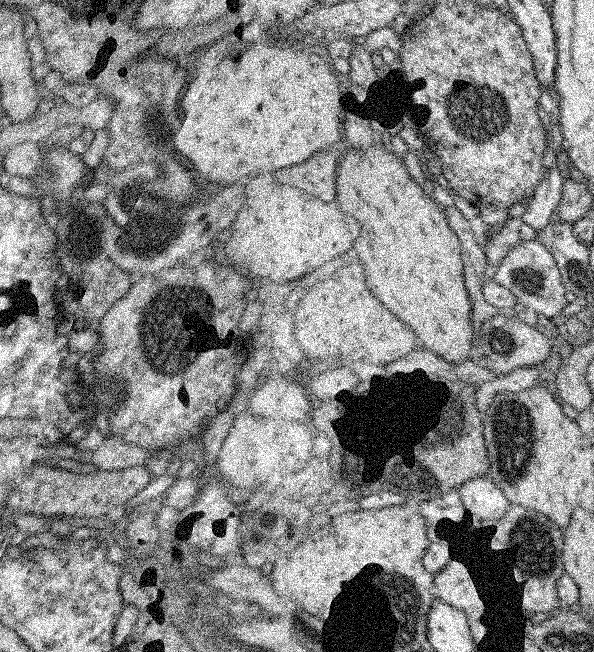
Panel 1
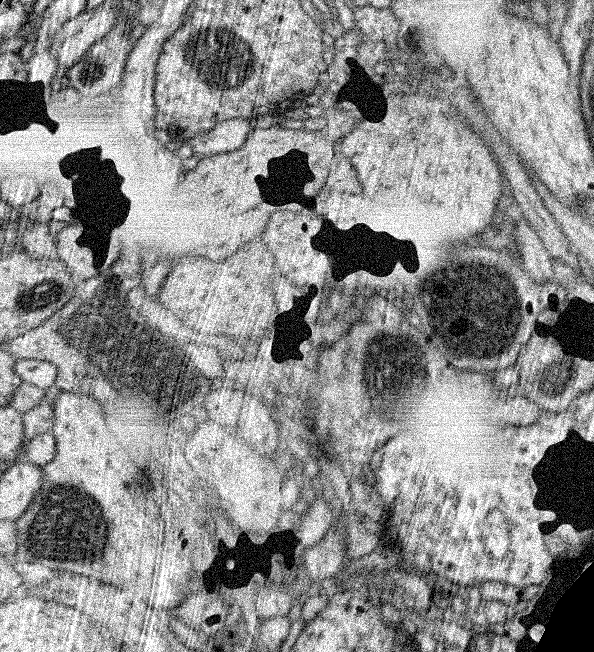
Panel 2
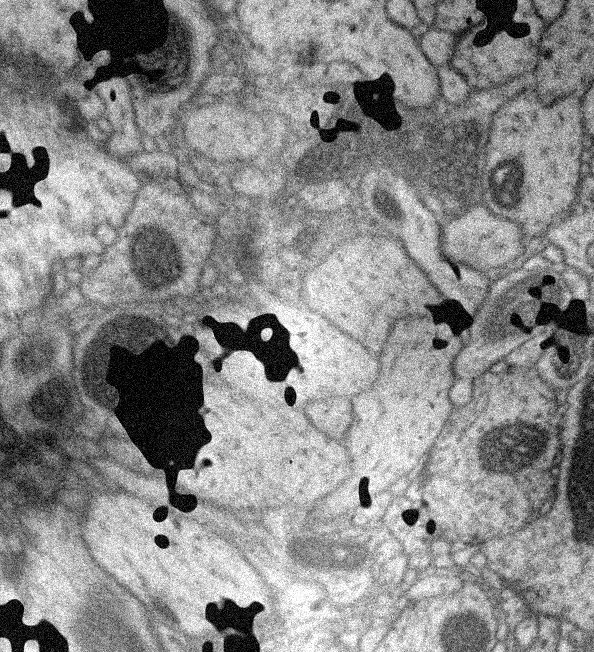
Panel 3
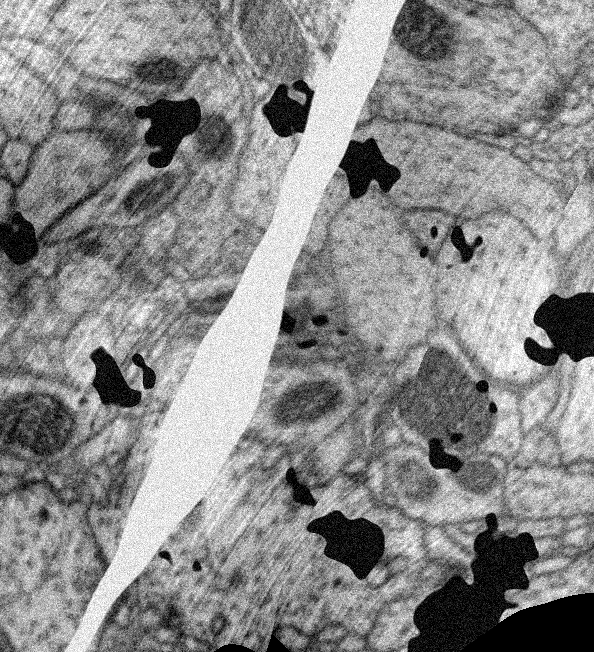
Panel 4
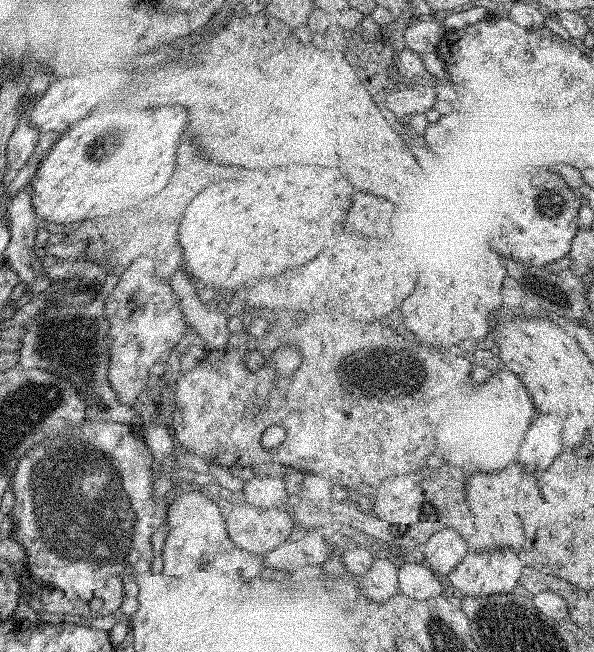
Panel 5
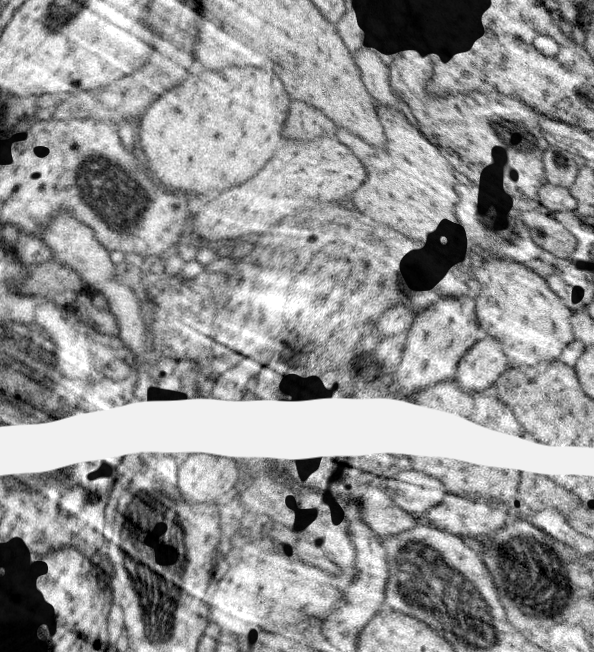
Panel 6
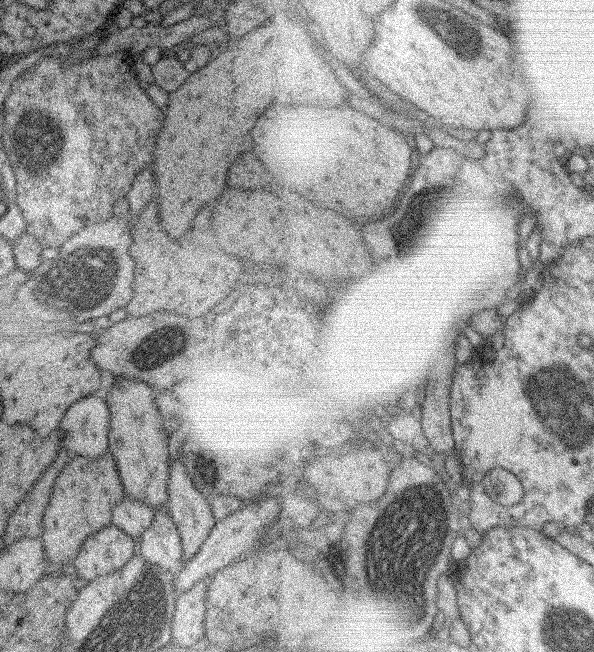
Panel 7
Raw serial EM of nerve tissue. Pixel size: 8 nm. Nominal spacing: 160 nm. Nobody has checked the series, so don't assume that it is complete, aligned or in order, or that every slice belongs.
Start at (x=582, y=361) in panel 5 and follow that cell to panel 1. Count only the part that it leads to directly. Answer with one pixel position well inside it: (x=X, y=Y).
(x=540, y=457)

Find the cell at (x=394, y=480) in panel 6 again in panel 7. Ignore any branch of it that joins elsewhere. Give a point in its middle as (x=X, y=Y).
(x=133, y=516)

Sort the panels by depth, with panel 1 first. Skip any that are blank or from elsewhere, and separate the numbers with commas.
1, 2, 3, 4, 7, 6, 5

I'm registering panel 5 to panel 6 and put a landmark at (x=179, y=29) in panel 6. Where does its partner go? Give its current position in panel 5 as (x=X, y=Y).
(x=249, y=128)

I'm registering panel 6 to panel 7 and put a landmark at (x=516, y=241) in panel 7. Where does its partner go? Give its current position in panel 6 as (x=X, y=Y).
(x=24, y=199)

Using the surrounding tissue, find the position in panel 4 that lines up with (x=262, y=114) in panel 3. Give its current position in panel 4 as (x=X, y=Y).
(x=79, y=321)

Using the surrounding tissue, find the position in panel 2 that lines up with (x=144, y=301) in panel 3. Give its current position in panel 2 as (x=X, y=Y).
(x=428, y=352)

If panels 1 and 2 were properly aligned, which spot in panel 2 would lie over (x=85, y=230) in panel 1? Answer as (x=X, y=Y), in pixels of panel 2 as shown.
(x=508, y=377)

